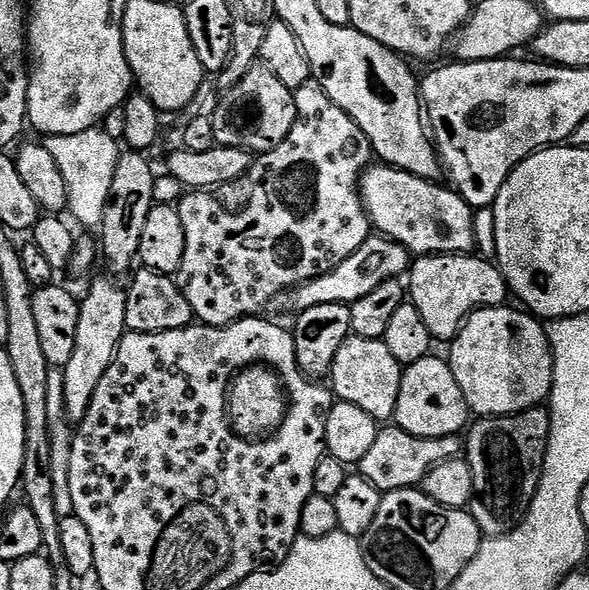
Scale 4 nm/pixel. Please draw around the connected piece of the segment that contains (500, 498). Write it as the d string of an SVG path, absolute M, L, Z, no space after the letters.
M537 407L510 417L482 417L471 422L467 433L466 459L474 471L470 512L485 538L501 537L524 522L538 491L548 450L550 415L547 408Z

